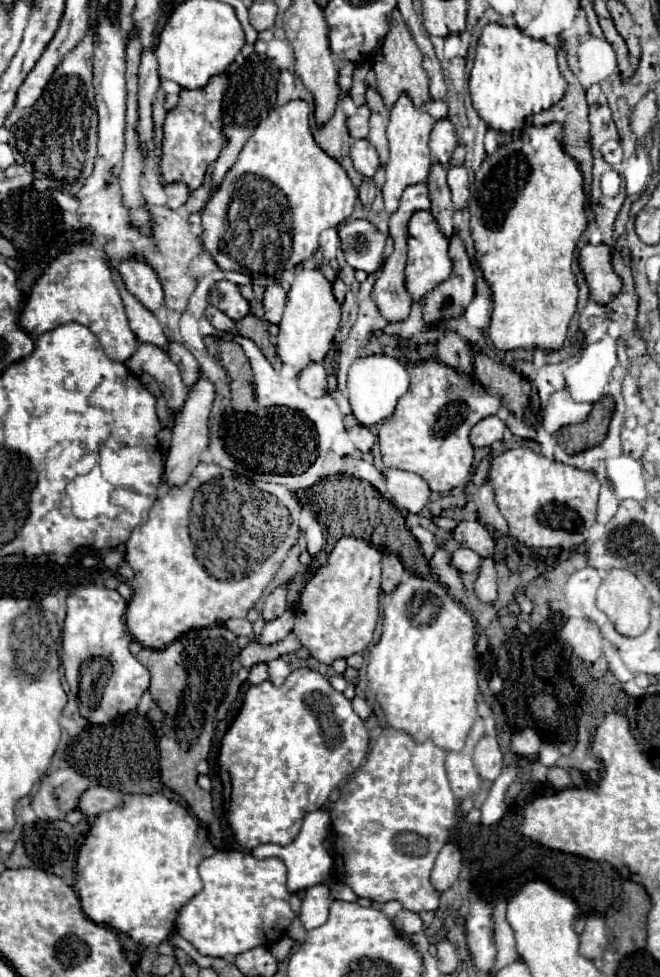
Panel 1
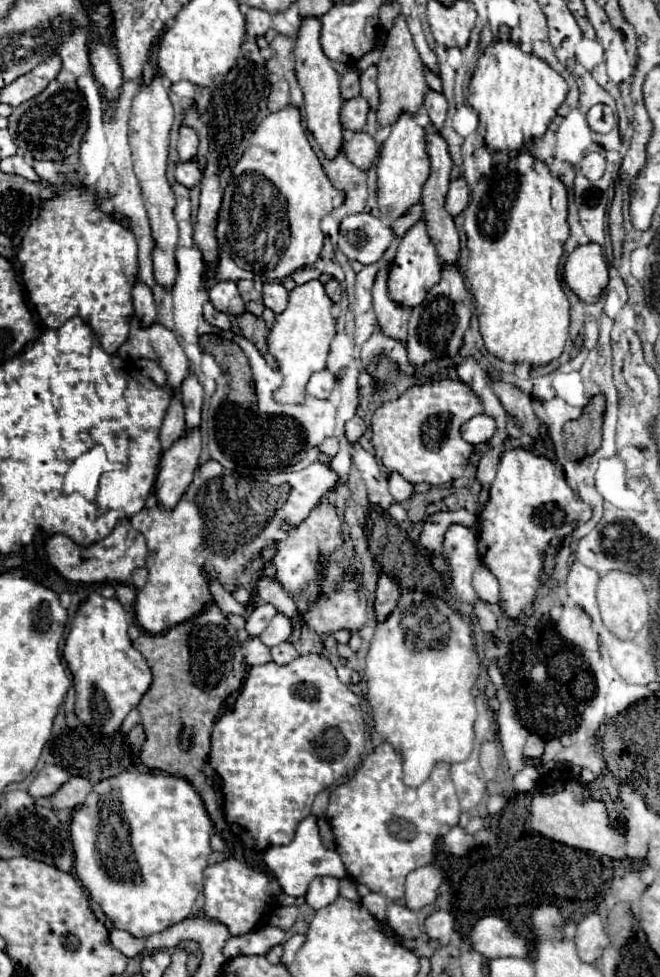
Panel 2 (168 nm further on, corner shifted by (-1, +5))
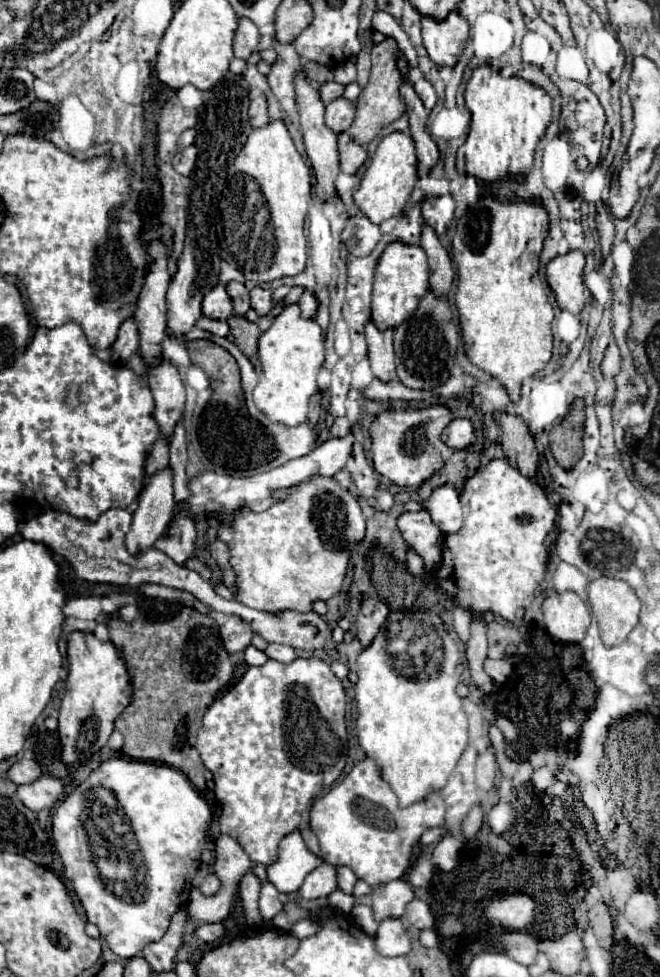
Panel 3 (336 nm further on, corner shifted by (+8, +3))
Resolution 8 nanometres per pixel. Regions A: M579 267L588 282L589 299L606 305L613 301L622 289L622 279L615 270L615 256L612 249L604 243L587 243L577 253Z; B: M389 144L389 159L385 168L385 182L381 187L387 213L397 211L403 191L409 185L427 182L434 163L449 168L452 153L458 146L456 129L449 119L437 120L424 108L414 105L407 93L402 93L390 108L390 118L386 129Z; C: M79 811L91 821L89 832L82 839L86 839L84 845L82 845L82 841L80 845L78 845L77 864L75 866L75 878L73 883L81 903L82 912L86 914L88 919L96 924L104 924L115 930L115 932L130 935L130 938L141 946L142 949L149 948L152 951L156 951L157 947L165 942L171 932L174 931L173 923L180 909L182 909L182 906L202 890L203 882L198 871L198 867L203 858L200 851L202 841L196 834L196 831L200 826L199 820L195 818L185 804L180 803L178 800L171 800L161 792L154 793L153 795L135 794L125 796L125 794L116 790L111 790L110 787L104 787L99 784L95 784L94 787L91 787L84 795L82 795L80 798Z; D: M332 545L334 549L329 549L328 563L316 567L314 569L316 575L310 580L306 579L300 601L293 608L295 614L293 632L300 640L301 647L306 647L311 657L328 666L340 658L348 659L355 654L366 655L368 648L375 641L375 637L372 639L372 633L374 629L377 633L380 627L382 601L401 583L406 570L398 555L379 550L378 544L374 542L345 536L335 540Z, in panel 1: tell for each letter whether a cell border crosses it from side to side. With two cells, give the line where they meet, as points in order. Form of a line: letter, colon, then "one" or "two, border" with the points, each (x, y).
A: one
B: two, border (437, 120), (429, 132), (428, 141), (430, 158), (434, 162)
C: two, border (124, 795), (123, 802), (119, 806), (101, 812), (91, 821)
D: two, border (383, 552), (380, 561), (380, 584), (387, 593)

